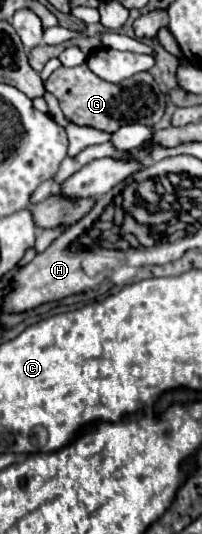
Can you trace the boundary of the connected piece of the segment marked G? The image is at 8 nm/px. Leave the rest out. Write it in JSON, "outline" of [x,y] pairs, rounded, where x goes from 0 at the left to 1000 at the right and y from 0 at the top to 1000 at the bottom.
{"outline":[[[426,120],[366,124],[366,127],[297,124],[228,150],[228,169],[287,184],[317,217],[356,232],[455,236],[535,251],[564,251],[594,236],[624,236],[644,228],[762,236],[792,228],[822,202],[822,180],[792,172],[782,157],[733,135],[663,139],[653,146],[594,157],[545,157],[545,154],[495,150],[465,135],[446,135]]]}

